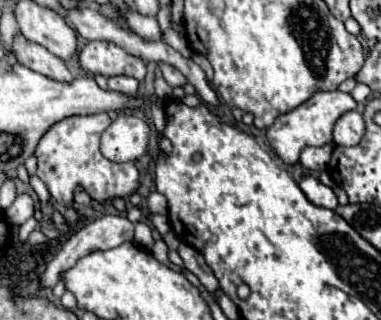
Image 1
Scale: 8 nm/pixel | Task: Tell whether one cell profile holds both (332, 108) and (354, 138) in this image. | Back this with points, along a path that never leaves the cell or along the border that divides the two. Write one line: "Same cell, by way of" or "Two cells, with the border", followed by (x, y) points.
Two cells, with the border (333, 143), (333, 129), (338, 118), (343, 113), (360, 108)

